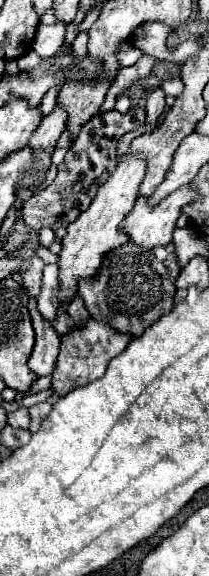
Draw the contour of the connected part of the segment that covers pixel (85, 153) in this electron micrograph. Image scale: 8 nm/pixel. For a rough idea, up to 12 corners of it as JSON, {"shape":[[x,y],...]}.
{"shape":[[142,106],[86,122],[56,180],[24,202],[26,226],[78,218],[118,164]]}

